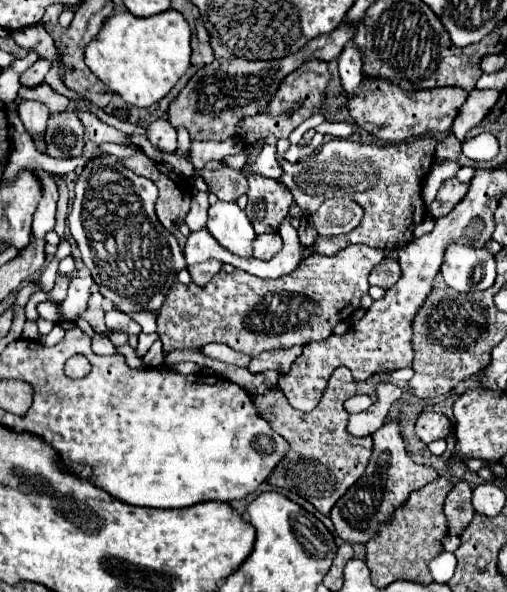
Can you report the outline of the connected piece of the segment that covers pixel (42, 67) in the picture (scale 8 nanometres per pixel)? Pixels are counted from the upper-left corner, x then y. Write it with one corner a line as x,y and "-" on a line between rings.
36,60
24,74
20,74
20,84
22,86
28,86
28,88
34,88
34,86
38,86
38,84
42,84
44,82
44,76
46,76
46,72
50,70
50,62
48,60

